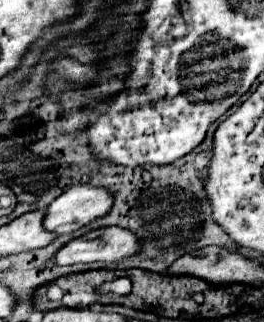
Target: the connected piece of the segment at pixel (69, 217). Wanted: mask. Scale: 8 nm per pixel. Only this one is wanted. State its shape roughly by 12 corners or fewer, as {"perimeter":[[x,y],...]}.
{"perimeter":[[79,185],[45,209],[43,229],[71,233],[111,209],[103,187]]}

